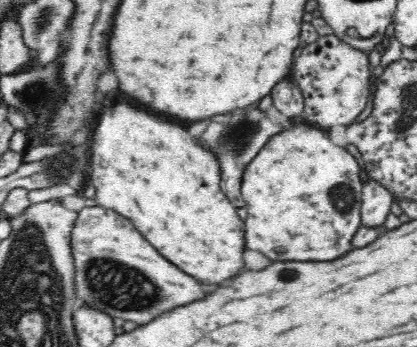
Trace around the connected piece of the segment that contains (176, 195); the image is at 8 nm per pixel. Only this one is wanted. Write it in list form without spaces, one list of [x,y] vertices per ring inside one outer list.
[[[119,102],[98,115],[90,148],[90,183],[96,188],[99,206],[128,218],[137,230],[175,266],[205,284],[219,284],[235,276],[243,266],[245,236],[235,206],[221,192],[221,168],[217,156],[203,148],[187,126],[169,122],[149,110]]]

